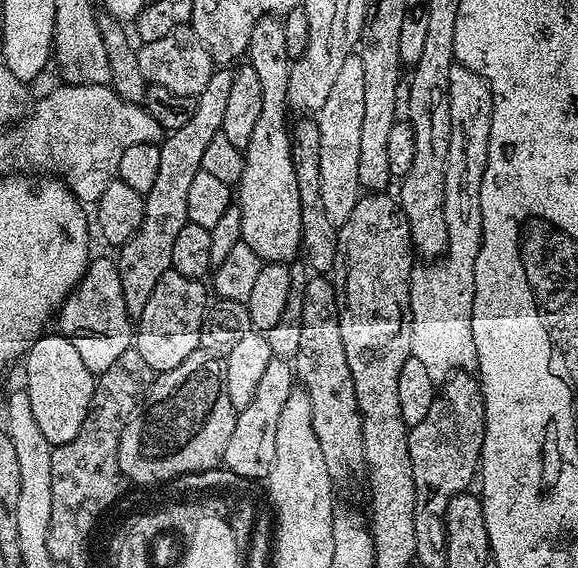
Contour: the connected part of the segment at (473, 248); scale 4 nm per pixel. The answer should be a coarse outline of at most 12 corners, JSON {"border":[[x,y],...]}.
{"border":[[450,69],[445,256],[410,272],[410,350],[475,370],[490,86]]}

